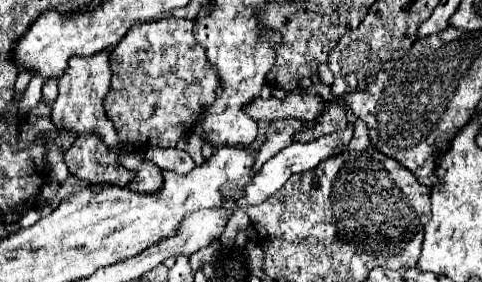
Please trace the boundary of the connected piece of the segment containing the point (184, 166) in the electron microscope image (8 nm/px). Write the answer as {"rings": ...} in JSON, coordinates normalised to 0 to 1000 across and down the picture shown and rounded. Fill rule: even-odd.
{"rings":[[[309,521],[301,535],[301,557],[330,599],[355,599],[371,621],[388,621],[405,592],[396,550],[388,550],[388,535],[367,521]]]}

